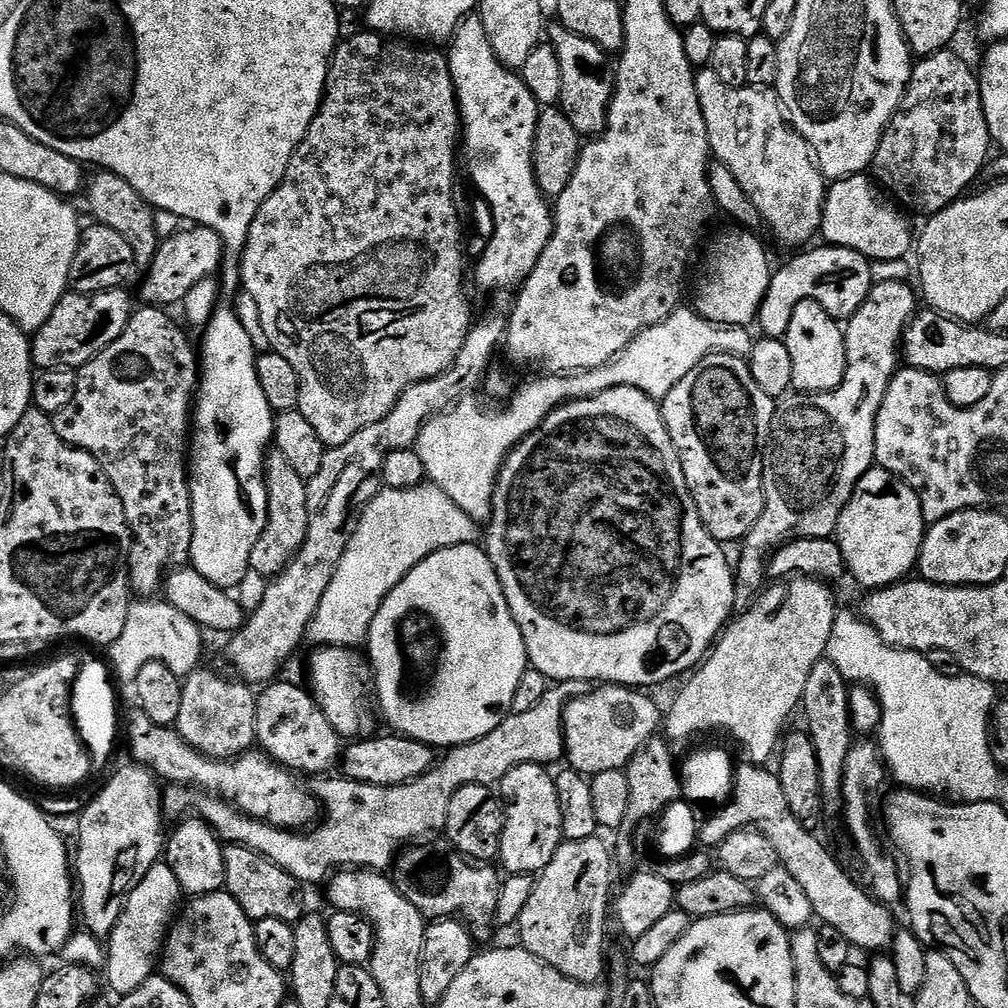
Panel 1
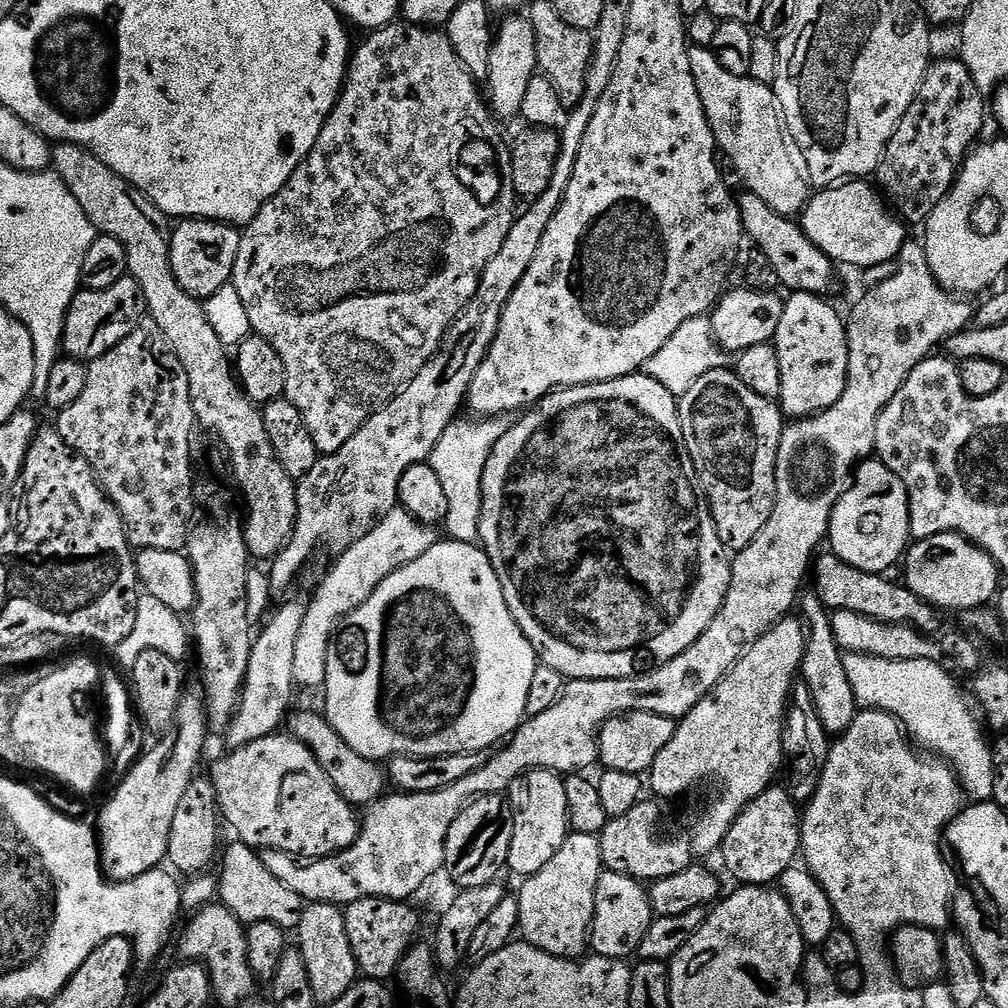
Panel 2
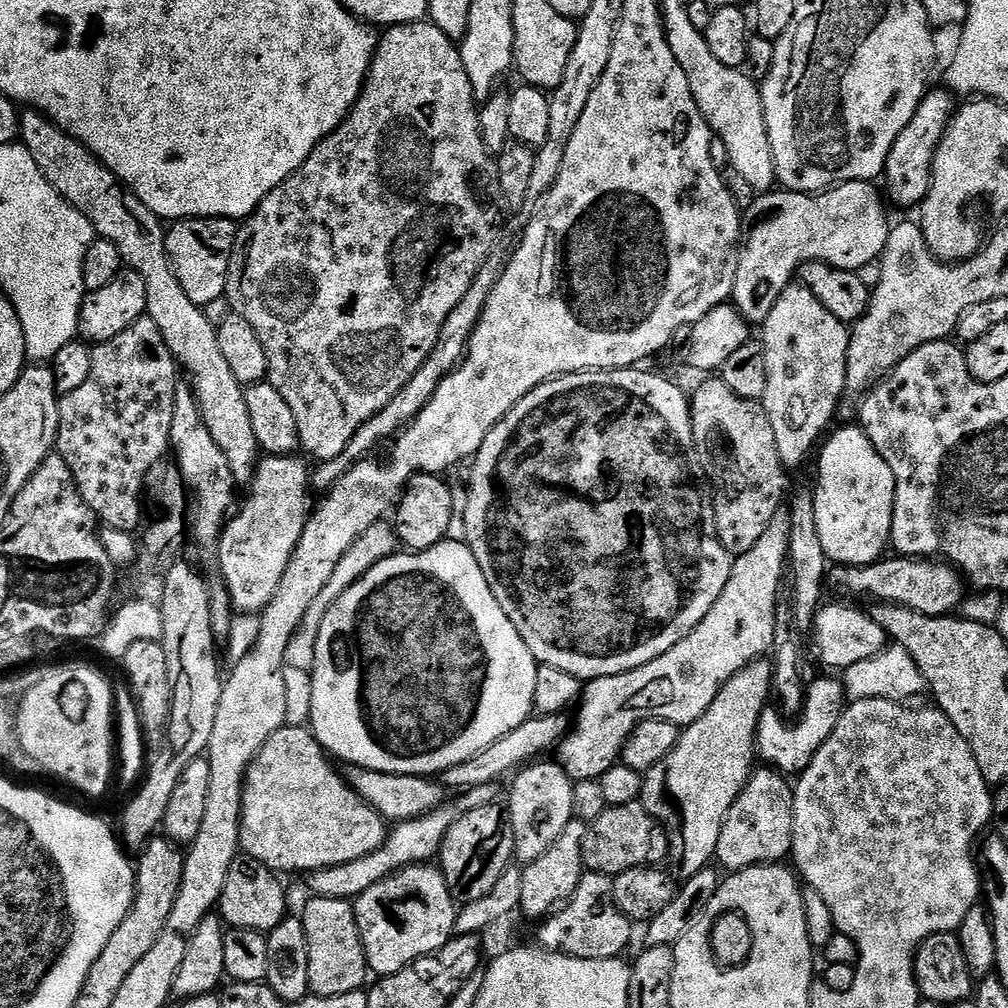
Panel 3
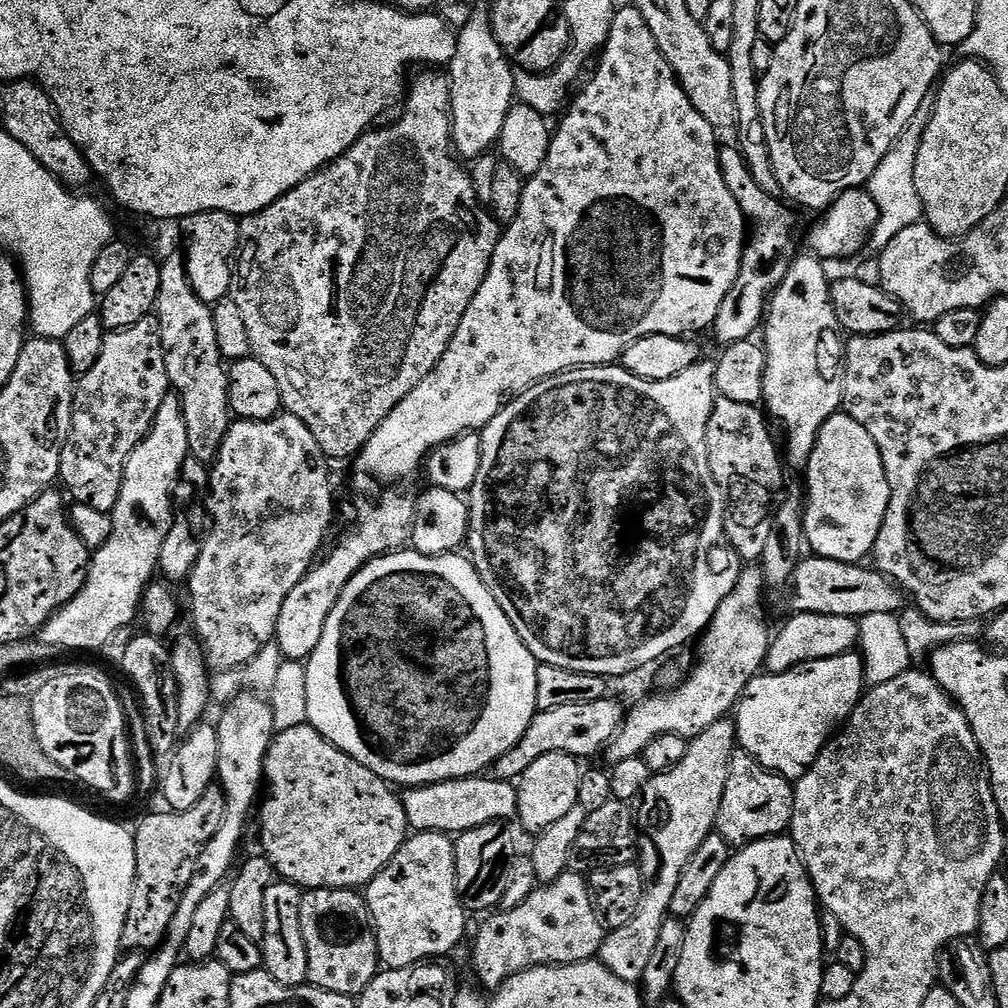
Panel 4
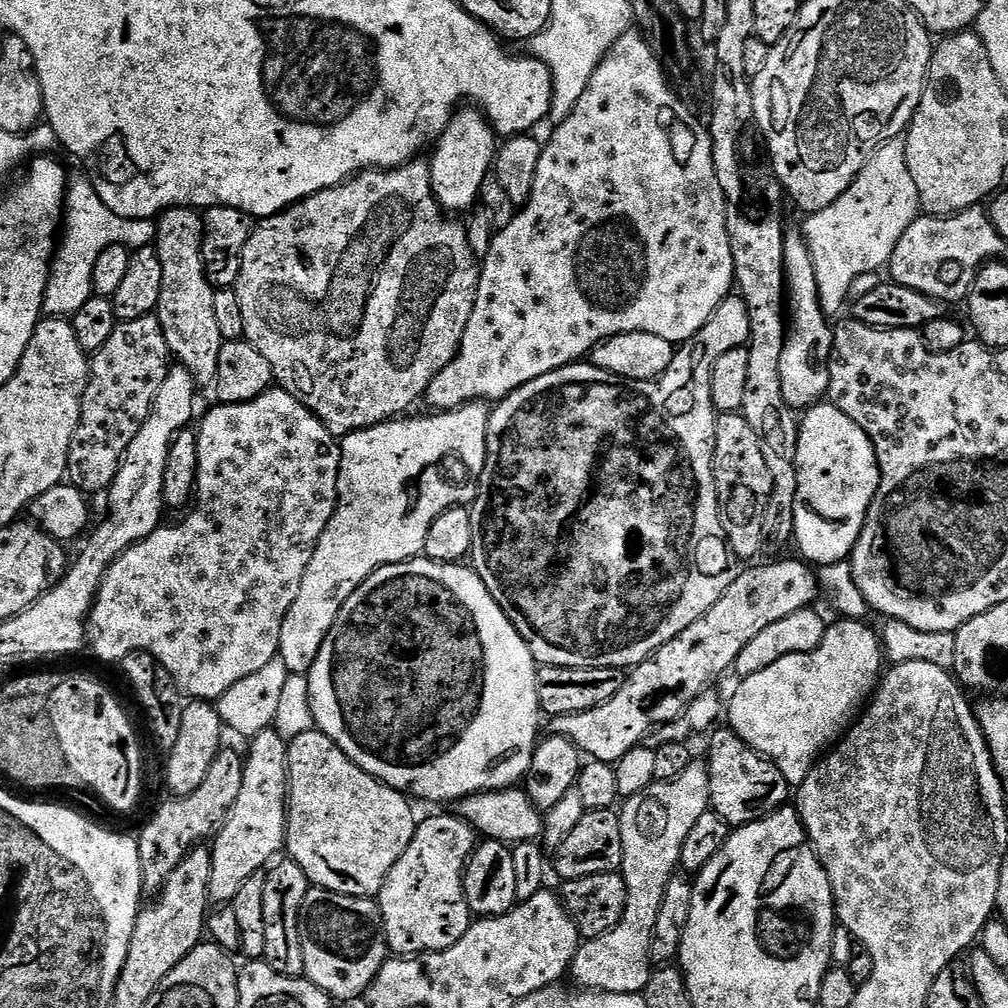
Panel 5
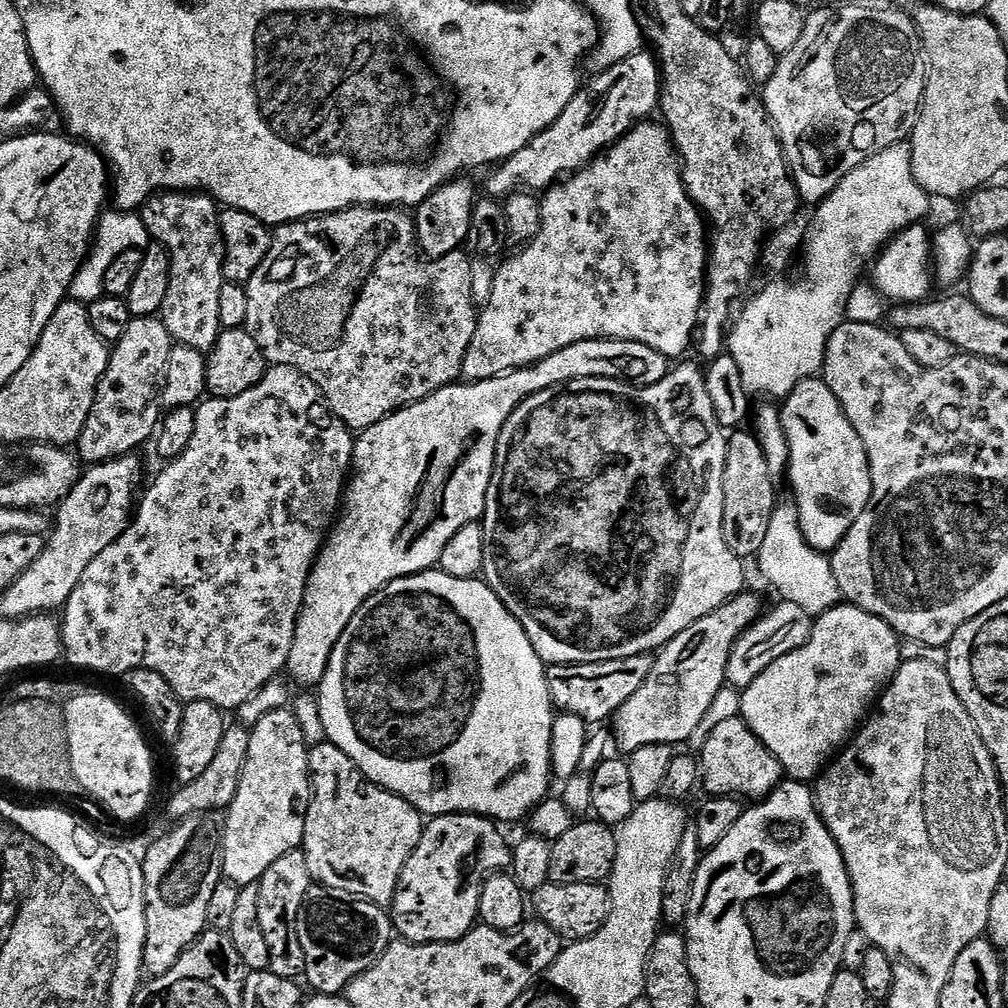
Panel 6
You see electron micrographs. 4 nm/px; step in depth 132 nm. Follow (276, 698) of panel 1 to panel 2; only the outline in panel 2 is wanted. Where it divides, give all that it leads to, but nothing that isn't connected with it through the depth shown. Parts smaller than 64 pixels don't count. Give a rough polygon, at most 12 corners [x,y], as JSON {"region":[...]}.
{"region":[[319,711],[294,712],[287,731],[314,754],[347,804],[367,806],[390,781]]}

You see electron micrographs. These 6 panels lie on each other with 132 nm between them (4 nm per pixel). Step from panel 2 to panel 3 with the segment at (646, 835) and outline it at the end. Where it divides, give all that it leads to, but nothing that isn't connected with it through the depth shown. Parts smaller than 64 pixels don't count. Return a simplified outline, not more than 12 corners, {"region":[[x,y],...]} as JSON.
{"region":[[639,802],[607,808],[582,842],[613,878],[669,859],[668,833]]}

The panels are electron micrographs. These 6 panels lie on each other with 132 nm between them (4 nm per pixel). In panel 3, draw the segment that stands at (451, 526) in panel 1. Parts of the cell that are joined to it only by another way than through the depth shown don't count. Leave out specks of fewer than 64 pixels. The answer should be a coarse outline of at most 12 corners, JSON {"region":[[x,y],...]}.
{"region":[[370,526],[334,569],[286,646],[287,667],[311,672],[322,618],[387,556],[398,537]]}

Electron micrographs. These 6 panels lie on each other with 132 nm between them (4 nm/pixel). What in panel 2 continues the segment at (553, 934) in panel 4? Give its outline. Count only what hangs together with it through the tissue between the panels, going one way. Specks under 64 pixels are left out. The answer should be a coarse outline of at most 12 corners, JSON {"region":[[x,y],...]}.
{"region":[[601,871],[595,955],[635,957],[653,919],[641,881]]}

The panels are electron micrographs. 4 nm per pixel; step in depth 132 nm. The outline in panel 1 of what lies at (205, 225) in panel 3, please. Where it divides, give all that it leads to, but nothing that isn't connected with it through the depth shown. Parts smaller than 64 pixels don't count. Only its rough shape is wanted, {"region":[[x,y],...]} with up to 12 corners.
{"region":[[188,226],[161,239],[141,301],[183,305],[221,271],[224,244]]}

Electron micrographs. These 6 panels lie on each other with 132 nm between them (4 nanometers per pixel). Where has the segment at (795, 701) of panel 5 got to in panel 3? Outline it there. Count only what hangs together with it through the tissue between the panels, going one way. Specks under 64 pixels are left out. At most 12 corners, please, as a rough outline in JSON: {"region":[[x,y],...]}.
{"region":[[843,683],[807,685],[795,722],[775,707],[758,722],[765,765],[799,774],[834,734],[846,697]]}

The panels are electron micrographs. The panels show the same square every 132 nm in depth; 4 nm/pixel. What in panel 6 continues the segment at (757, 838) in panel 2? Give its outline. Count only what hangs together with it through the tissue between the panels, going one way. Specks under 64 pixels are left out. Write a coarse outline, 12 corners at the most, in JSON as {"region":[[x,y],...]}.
{"region":[[739,715],[698,751],[708,796],[759,802],[784,767]]}

